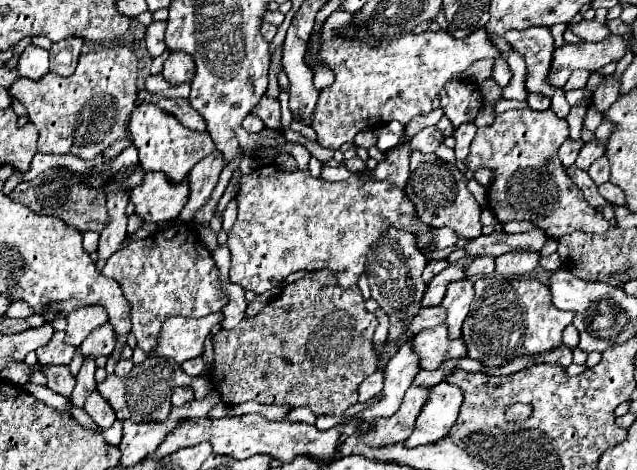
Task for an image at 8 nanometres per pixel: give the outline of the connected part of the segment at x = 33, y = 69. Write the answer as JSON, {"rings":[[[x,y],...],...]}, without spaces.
{"rings":[[[29,45],[23,55],[19,57],[17,71],[21,77],[39,81],[49,73],[49,53],[45,49],[39,49],[35,45]]]}

